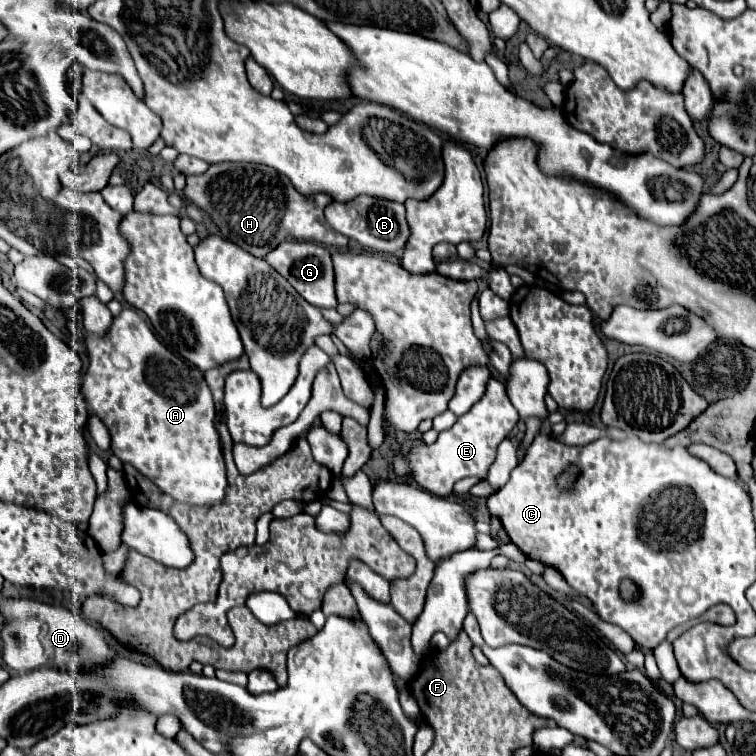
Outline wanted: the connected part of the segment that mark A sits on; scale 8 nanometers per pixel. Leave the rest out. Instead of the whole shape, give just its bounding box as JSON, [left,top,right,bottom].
[83,308,227,506]

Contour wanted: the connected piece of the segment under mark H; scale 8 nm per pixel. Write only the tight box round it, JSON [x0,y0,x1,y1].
[183,162,347,258]

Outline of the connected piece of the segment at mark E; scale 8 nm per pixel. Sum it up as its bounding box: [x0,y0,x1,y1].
[393,378,519,498]

